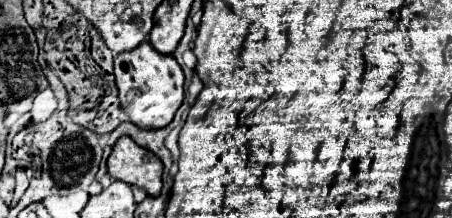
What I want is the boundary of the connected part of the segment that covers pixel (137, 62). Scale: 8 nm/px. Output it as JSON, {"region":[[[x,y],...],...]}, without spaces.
{"region":[[[144,42],[138,46],[138,50],[120,54],[114,60],[114,74],[120,108],[128,114],[128,120],[132,124],[136,124],[140,130],[158,130],[166,128],[172,122],[176,110],[184,100],[184,72],[174,56],[162,58],[162,54]]]}

